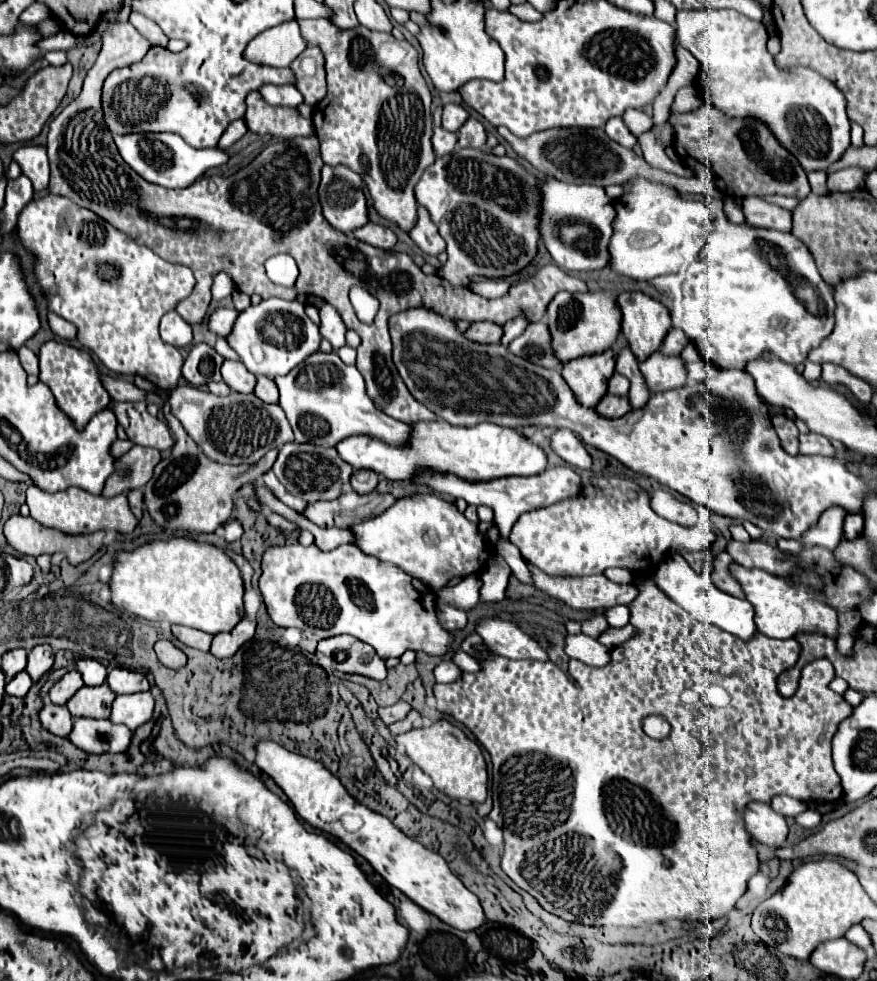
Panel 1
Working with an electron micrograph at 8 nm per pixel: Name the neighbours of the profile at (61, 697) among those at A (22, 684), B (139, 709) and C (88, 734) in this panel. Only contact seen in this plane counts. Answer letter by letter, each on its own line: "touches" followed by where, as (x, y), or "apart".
A: apart
B: apart
C: apart

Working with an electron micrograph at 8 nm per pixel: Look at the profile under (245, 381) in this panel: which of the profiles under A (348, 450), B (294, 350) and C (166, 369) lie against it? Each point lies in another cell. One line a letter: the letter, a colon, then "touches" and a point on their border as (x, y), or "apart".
A: apart
B: touches (246, 368)
C: apart

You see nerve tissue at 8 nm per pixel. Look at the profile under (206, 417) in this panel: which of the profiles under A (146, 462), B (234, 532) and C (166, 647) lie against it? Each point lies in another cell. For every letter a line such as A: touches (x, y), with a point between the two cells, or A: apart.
A: apart
B: apart
C: apart

